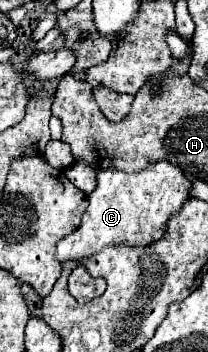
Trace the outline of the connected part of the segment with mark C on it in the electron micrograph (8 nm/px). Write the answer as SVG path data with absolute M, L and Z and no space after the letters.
M159 162L157 166L149 166L149 170L137 172L137 174L125 174L113 168L107 168L97 174L97 188L87 196L89 206L83 212L83 220L75 232L65 236L63 240L57 242L57 252L55 258L65 264L65 262L77 262L77 268L73 268L69 276L69 292L77 298L77 302L89 302L91 298L99 296L103 292L103 280L101 278L91 278L89 270L83 268L83 260L91 258L105 246L151 246L153 242L165 238L167 234L167 222L173 214L177 214L183 204L191 198L191 180L183 174L181 168L169 164L169 162Z

